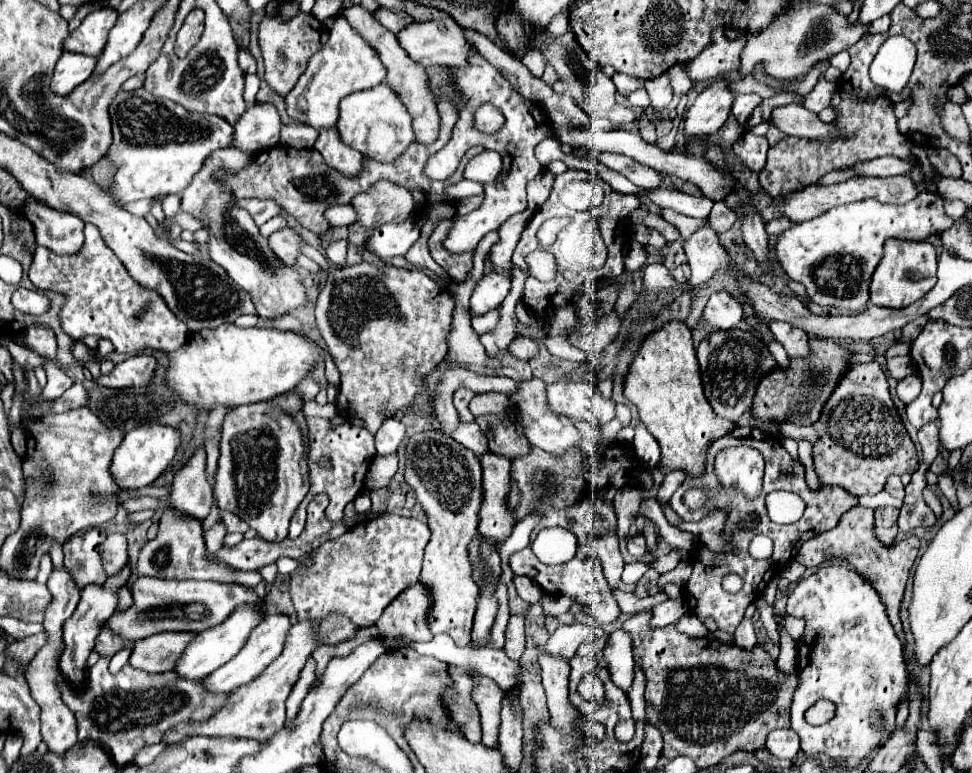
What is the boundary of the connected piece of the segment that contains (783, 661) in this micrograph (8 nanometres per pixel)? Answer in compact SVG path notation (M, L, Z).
M780 632L780 638L782 638L782 642L780 642L780 656L776 660L776 666L780 672L792 674L792 672L796 672L796 644L784 632Z

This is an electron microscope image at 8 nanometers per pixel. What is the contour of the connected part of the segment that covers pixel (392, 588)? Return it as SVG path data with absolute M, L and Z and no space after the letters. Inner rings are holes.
M386 512L380 518L356 524L352 530L348 530L346 534L342 534L338 538L326 540L322 546L318 546L316 550L312 550L308 554L308 560L310 560L308 566L304 566L300 562L300 566L290 574L288 590L290 590L298 618L300 620L304 620L304 618L318 620L330 612L340 612L340 614L350 616L352 622L358 624L360 628L372 626L380 618L384 608L406 586L414 584L418 580L418 574L422 572L422 556L424 556L428 538L430 538L430 530L424 522L420 522L416 518L402 518L398 514Z

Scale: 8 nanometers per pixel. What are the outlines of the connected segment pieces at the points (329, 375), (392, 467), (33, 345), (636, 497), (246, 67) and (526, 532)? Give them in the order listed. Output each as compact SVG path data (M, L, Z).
M326 354L324 364L326 364L326 382L332 384L332 386L338 386L338 382L340 382L340 374L338 374L338 370L336 370L336 366L334 366L330 354Z
M397 452L386 456L386 458L376 458L374 464L370 466L368 470L368 476L366 476L366 488L368 490L378 490L382 486L386 486L390 482L390 478L396 474L398 470L398 455Z
M30 326L24 332L24 344L44 358L52 360L56 356L56 336L48 326Z
M624 488L614 498L614 508L618 514L618 540L626 540L632 522L638 516L640 506L640 490L636 488Z
M240 48L238 64L240 64L240 68L242 68L246 74L254 74L254 72L256 72L256 60L254 60L254 56L252 56L252 52L250 52L248 48Z
M532 512L513 528L511 536L505 541L499 552L502 562L508 564L510 556L516 550L525 548L529 544L530 534L539 521L540 512Z

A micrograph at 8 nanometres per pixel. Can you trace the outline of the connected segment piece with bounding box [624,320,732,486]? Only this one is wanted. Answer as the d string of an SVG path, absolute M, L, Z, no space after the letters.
M670 320L666 322L662 328L650 332L644 342L640 344L636 356L630 362L630 370L624 378L624 396L636 404L640 420L646 424L646 428L650 430L650 434L658 440L660 448L662 448L662 470L654 470L652 478L642 478L644 486L660 486L662 478L666 472L670 470L684 470L690 476L698 476L704 472L704 460L706 460L706 450L712 444L712 440L728 434L732 430L732 424L718 418L706 396L702 390L702 380L700 380L700 366L696 360L696 348L694 348L694 340L692 340L692 332L690 328L680 322L680 320Z

